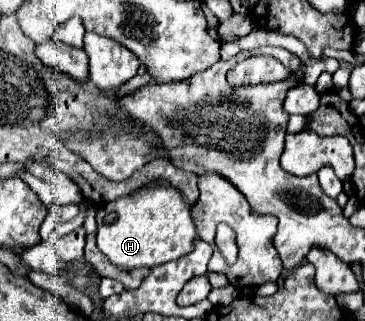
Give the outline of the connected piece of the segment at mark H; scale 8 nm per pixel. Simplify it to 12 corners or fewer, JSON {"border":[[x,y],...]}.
{"border":[[172,186],[104,204],[96,244],[124,270],[192,250],[190,206]]}

